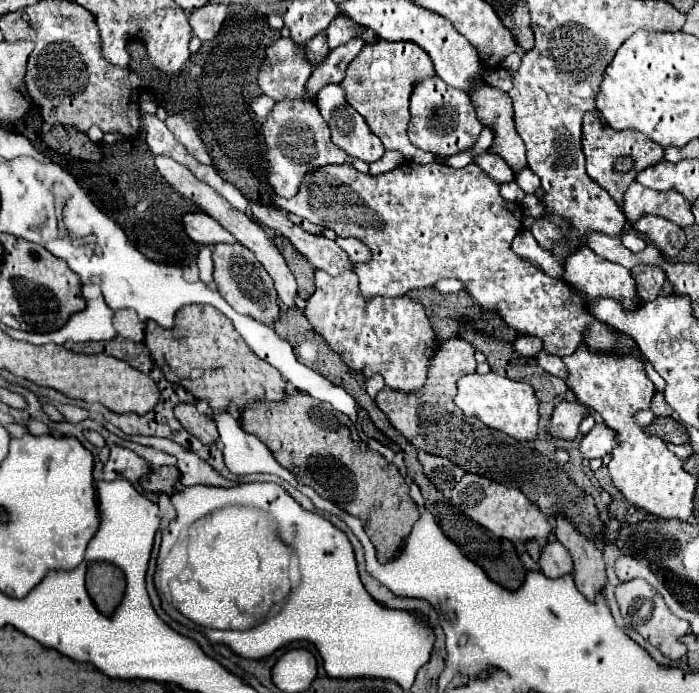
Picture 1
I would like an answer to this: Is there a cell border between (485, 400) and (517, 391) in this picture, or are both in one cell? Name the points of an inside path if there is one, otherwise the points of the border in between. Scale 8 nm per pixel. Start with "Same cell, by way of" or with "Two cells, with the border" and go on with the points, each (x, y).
Same cell, by way of (499, 400)

